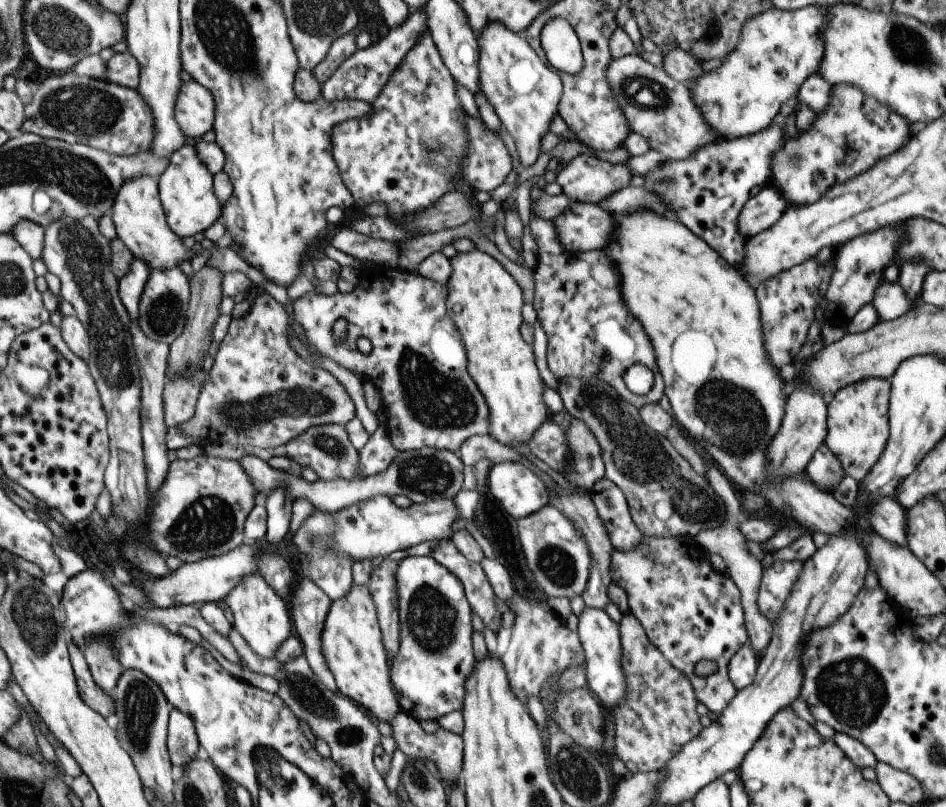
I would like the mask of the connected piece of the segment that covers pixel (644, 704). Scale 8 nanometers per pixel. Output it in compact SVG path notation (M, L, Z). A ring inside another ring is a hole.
M627 612L622 615L618 629L622 648L620 667L624 677L625 690L623 696L617 699L611 712L614 718L614 753L627 767L629 774L659 772L670 757L679 752L679 749L696 737L702 729L699 724L700 716L695 711L697 700L690 680L670 662L667 662L659 650L650 643L641 623L631 613Z

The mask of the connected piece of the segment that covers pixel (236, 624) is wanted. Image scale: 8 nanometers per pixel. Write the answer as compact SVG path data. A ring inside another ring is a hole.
M257 571L241 578L225 595L222 605L229 607L232 612L233 624L231 627L261 658L274 657L274 652L277 647L280 647L282 640L293 634L287 602L272 591L266 580L263 580Z

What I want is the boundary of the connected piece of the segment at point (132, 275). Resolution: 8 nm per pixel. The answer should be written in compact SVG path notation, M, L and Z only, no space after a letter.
M132 257L127 272L118 279L117 292L131 321L136 322L139 297L150 271L141 259Z

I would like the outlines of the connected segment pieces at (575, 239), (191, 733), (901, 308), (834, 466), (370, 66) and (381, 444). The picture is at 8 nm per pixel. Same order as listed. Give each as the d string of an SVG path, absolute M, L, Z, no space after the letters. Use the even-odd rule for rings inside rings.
M571 201L563 210L563 214L559 213L552 218L556 239L569 252L583 252L590 250L602 250L610 239L614 220L611 218L611 213L605 210L602 206L597 206L591 203L580 203Z
M177 709L170 710L168 714L166 747L169 762L177 768L195 759L199 748L193 721Z
M885 280L877 285L869 304L875 309L879 321L893 320L913 307L896 282L888 283Z
M824 442L815 449L803 472L817 488L829 494L844 476L839 461L831 454Z
M413 10L401 25L388 29L375 43L364 49L357 49L347 57L336 69L320 84L320 95L326 101L360 100L370 105L379 96L383 85L389 80L391 73L400 64L404 54L416 43L416 40L426 30L426 15L423 10Z
M381 424L368 436L367 442L357 451L356 466L359 475L371 475L385 470L394 459L397 451L390 442Z

